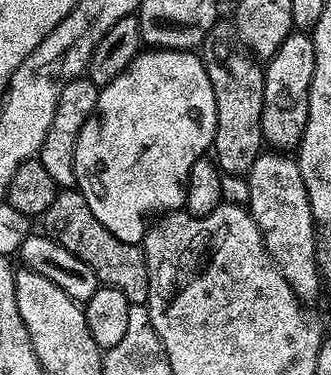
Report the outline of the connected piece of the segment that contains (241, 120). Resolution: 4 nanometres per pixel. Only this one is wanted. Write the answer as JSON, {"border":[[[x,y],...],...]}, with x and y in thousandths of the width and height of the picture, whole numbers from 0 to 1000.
{"border":[[[671,67],[653,69],[607,125],[656,280],[644,421],[674,467],[740,472],[764,451],[764,429],[801,403],[789,344],[789,291],[801,269],[798,181],[743,133],[722,128],[701,85],[689,75],[686,83]]]}

